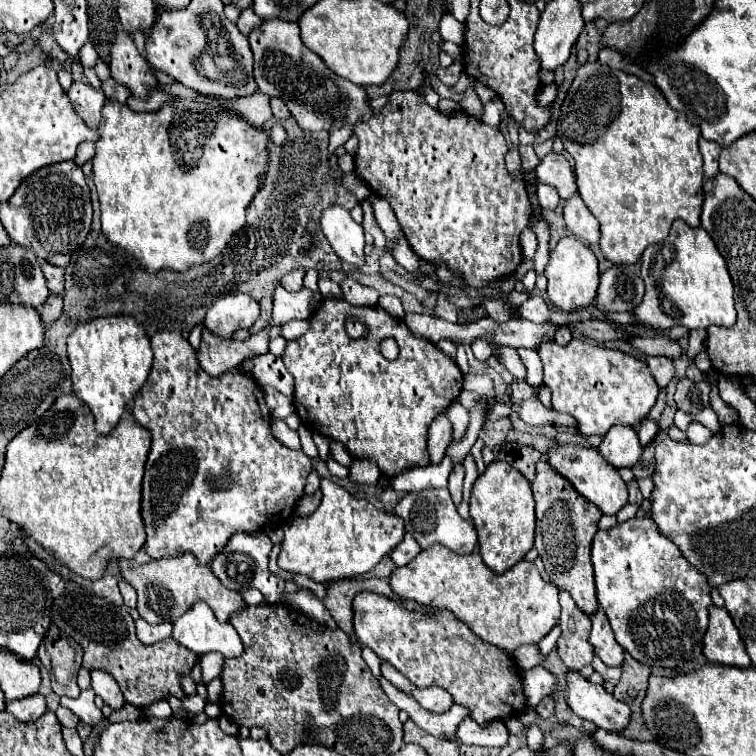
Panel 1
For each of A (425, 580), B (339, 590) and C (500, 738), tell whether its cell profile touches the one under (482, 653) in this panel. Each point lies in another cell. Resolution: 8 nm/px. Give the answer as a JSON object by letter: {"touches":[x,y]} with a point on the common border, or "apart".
{"A":{"touches":[471,630]},"B":{"touches":[353,612]},"C":{"touches":[481,722]}}

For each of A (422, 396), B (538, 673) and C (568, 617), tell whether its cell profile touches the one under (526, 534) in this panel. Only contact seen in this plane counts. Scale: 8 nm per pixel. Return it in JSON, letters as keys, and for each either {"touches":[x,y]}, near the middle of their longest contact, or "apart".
{"A":"apart","B":"apart","C":"apart"}

